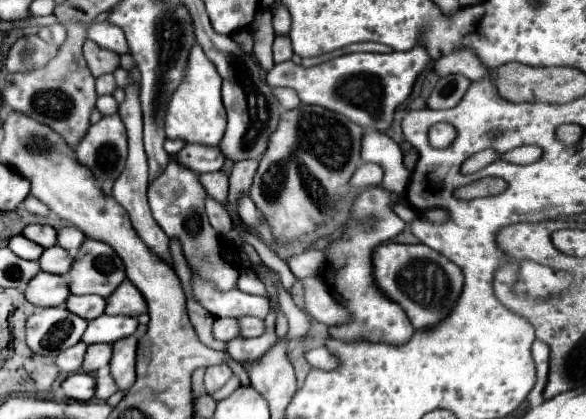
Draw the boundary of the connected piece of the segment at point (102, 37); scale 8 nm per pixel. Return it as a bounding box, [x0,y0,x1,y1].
[87,21,129,53]

